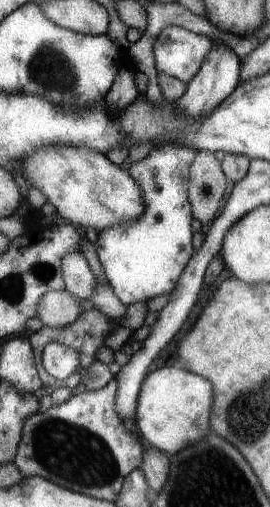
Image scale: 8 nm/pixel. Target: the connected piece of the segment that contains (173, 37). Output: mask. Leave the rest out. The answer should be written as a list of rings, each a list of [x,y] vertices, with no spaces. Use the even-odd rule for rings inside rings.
[[[170,25],[164,27],[154,43],[159,72],[188,84],[200,72],[215,40],[207,34]]]

